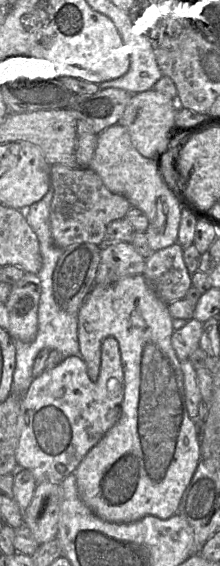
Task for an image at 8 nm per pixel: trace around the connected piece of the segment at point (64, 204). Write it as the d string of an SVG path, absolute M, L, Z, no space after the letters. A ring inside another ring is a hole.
M51 165L50 181L54 187L50 209L51 232L55 244L61 249L81 243L102 247L106 243L108 225L117 219L125 218L131 207L125 197L112 193L101 178L88 167Z

